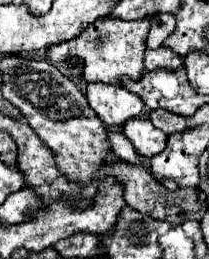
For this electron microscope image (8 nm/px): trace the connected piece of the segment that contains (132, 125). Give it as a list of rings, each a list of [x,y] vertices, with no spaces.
[[[132,118],[124,124],[124,136],[134,144],[142,158],[152,158],[160,154],[166,146],[168,136],[152,126],[148,118]]]

